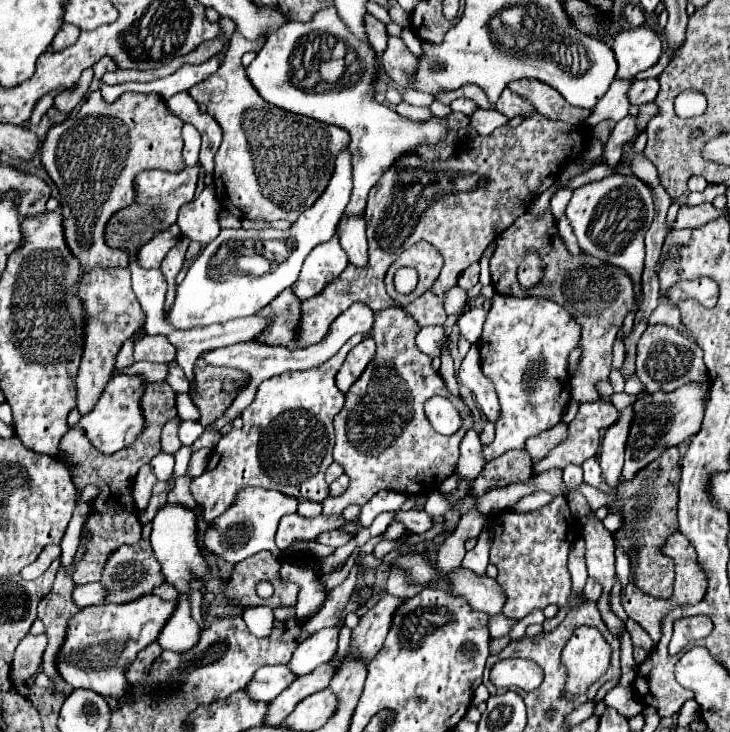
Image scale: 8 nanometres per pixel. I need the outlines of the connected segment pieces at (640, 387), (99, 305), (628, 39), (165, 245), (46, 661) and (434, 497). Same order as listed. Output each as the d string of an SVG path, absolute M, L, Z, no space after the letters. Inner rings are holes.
M636 375L631 376L625 381L624 392L627 394L638 396L646 391L645 385L637 378Z
M93 268L93 272L81 276L77 298L83 300L85 308L85 350L77 374L77 408L87 414L115 370L115 356L121 344L143 328L145 312L131 290L129 268Z
M645 26L621 30L609 46L619 64L615 76L619 80L633 80L637 72L655 66L661 56L661 40Z
M171 226L169 230L163 230L159 232L159 236L155 236L149 244L145 244L141 250L139 250L139 256L137 256L137 262L139 266L143 268L159 268L163 258L167 256L169 248L175 246L175 238L179 236L179 228L177 226Z
M59 568L53 590L39 602L39 620L45 624L45 634L47 634L47 648L45 648L45 656L43 656L43 672L47 676L53 676L55 684L59 690L63 692L71 692L73 688L61 680L61 676L55 670L55 654L59 652L63 640L65 640L65 630L67 630L67 622L69 616L73 616L75 612L79 612L79 606L73 602L71 594L73 594L73 580L65 574L63 568Z
M439 490L431 492L427 498L427 504L425 504L425 512L429 516L443 516L447 510L449 510L449 502L445 500L445 496Z

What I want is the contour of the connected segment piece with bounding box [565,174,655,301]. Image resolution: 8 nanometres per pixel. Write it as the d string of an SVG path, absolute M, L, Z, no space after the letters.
M611 174L599 182L589 182L573 190L565 214L571 220L573 232L579 240L579 248L583 252L597 256L599 260L605 260L609 264L617 264L629 272L629 276L633 278L637 301L642 292L641 276L645 260L643 238L655 214L649 186L635 176Z

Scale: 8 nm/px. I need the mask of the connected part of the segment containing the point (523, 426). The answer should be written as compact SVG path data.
M501 294L493 296L491 310L487 314L483 336L479 342L479 352L481 352L481 370L495 384L501 402L501 418L495 424L493 444L483 448L487 460L495 460L507 450L523 450L527 438L537 436L559 424L561 414L571 398L567 356L579 344L579 338L581 338L581 326L577 326L577 322L565 308L561 308L549 298L533 298L533 296L513 298Z

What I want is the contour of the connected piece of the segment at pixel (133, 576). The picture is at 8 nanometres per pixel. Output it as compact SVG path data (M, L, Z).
M139 540L137 544L125 544L119 550L115 550L103 570L103 584L107 588L105 604L125 604L131 600L137 600L145 594L151 594L151 590L165 582L165 576L161 572L161 564L153 554L153 548L149 540Z

